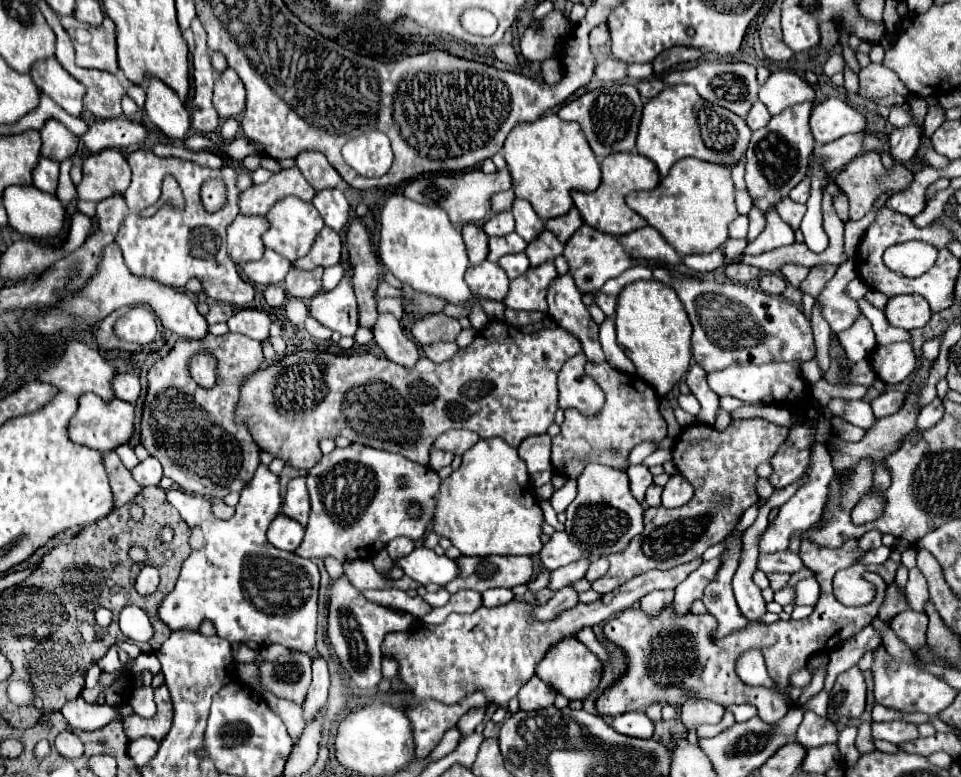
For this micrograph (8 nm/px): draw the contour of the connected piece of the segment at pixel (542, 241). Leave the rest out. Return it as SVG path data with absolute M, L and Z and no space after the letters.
M544 230L542 236L538 236L538 240L534 240L534 242L530 242L526 248L526 256L530 258L532 266L556 260L558 256L562 256L562 252L564 252L564 246L548 230Z

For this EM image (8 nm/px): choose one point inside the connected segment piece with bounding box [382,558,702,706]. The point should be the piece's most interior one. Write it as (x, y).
(494, 650)

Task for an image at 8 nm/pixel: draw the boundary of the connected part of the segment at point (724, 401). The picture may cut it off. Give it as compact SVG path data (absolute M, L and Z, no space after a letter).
M726 396L726 398L720 398L720 406L722 406L724 410L728 410L728 412L734 412L734 410L738 410L738 408L742 408L742 406L764 408L766 404L746 404L746 402L742 402L742 400L736 400L736 398L730 398L730 396Z

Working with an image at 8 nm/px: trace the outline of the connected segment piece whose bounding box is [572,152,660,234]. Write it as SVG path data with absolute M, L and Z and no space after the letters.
M616 152L616 154L606 156L606 160L600 162L600 168L602 168L602 182L594 192L572 190L572 200L574 200L574 206L578 208L582 220L586 224L590 224L592 228L606 232L606 234L628 234L632 230L646 226L646 220L626 206L624 196L632 190L656 188L656 184L660 180L656 164L636 152Z

